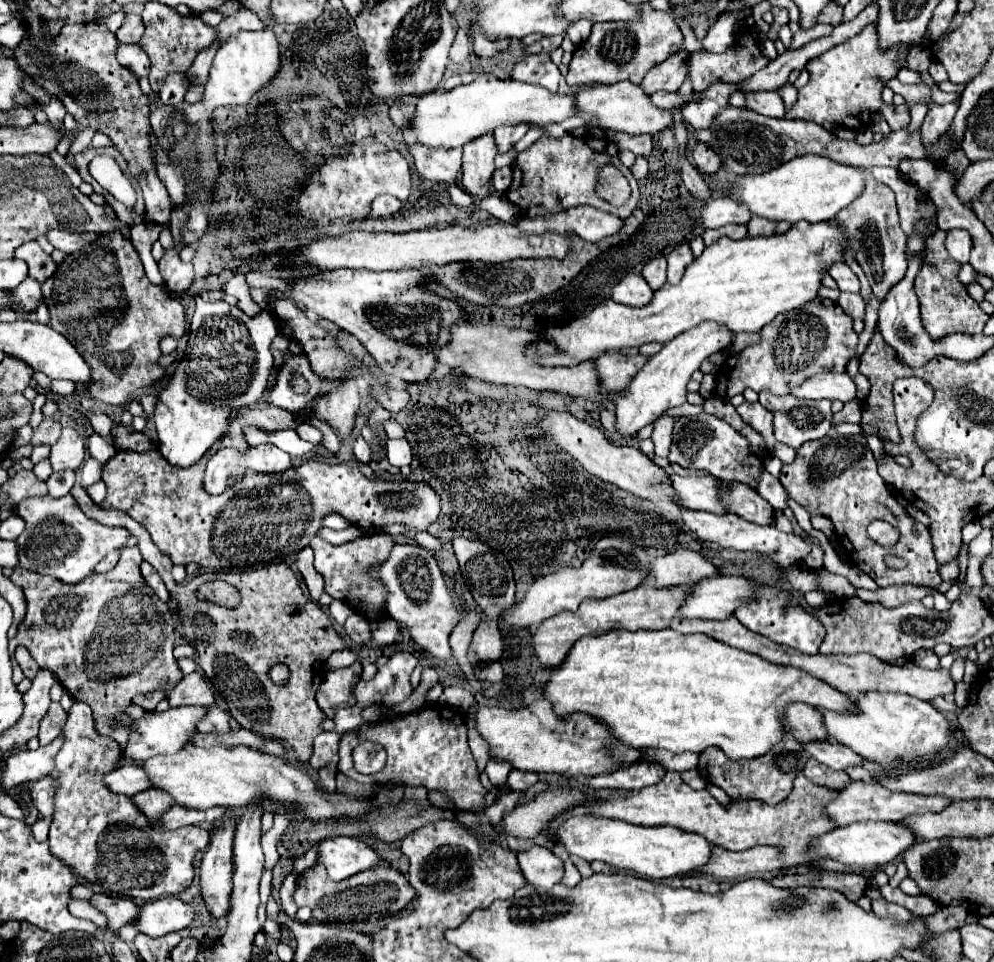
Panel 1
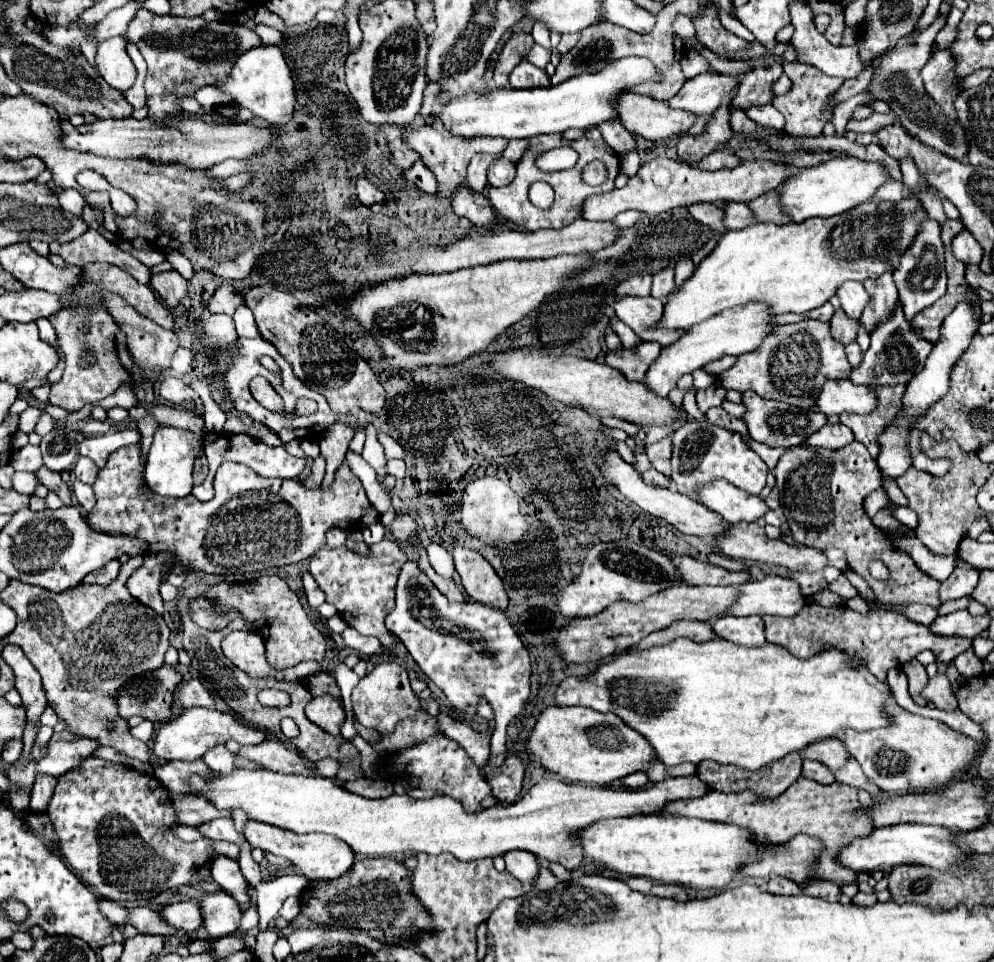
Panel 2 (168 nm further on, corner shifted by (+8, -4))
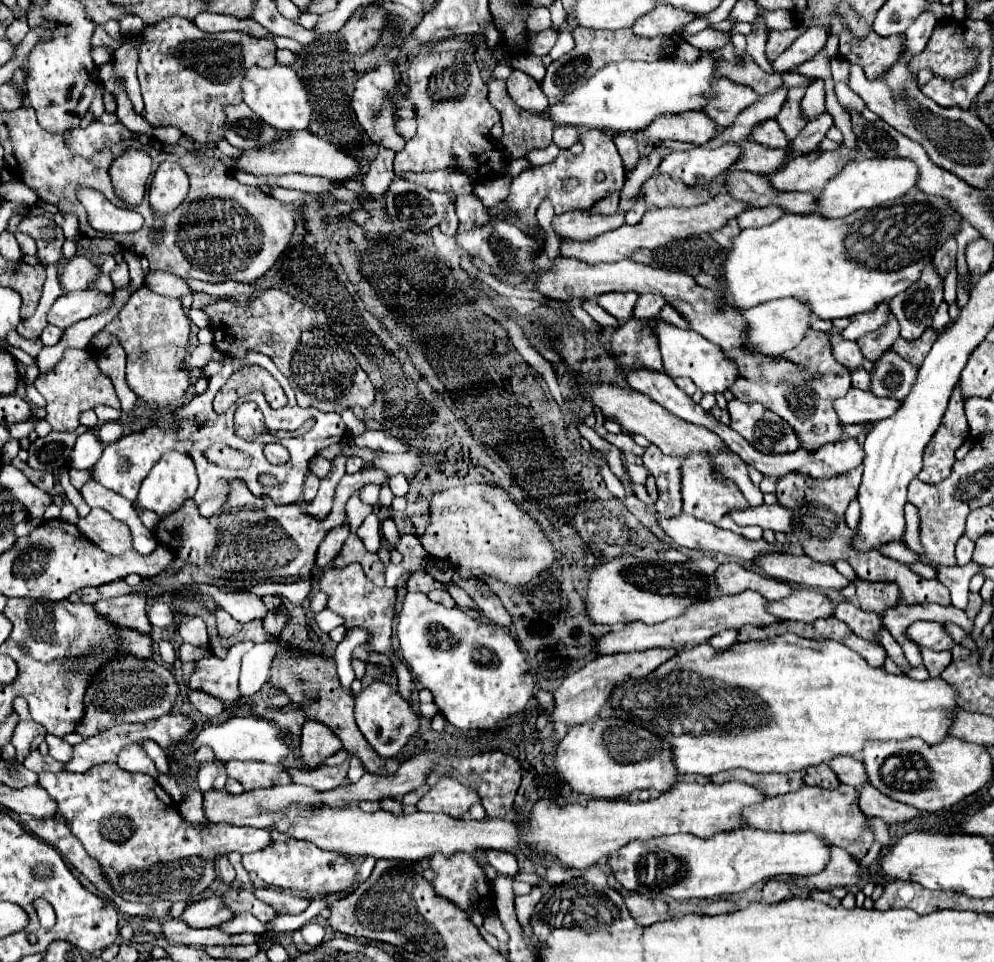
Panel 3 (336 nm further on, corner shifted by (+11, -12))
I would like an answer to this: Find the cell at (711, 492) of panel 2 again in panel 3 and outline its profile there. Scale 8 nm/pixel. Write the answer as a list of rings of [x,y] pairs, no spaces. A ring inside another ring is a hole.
[[[759,505],[743,511],[729,513],[737,525],[757,525],[761,529],[791,533],[793,531],[793,515],[781,505]]]

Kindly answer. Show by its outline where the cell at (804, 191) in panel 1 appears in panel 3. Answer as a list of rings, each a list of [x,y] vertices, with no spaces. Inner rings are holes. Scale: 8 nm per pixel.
[[[861,159],[849,163],[837,177],[833,177],[827,187],[819,193],[819,207],[817,211],[823,217],[839,219],[847,217],[857,209],[871,209],[885,201],[903,197],[917,185],[919,171],[911,159]]]

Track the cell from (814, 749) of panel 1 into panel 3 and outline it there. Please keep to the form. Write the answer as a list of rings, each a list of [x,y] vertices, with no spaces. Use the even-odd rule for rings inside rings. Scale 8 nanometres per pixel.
[[[869,783],[863,785],[863,789],[859,791],[859,807],[867,817],[879,817],[883,819],[887,825],[897,825],[897,823],[907,823],[911,819],[921,817],[923,813],[911,805],[903,805],[899,801],[893,801],[889,797],[885,797],[883,793],[879,793],[877,789],[873,789]]]

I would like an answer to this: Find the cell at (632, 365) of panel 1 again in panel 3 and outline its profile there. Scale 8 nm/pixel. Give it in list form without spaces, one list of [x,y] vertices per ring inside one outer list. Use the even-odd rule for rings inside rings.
[[[629,319],[611,335],[615,359],[621,363],[623,373],[627,373],[633,367],[647,367],[647,369],[663,371],[655,335],[643,335],[641,327],[643,327],[643,321]]]

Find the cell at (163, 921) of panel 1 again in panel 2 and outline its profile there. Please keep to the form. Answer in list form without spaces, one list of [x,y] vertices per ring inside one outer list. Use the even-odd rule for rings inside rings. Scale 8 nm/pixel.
[[[188,899],[188,901],[176,901],[176,903],[168,903],[160,909],[160,917],[176,927],[182,929],[186,933],[192,933],[200,927],[202,917],[198,911],[198,901],[196,899]]]

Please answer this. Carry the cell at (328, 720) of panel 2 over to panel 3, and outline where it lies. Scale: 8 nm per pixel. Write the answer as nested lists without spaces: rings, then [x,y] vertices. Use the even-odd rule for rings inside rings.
[[[305,721],[301,729],[301,761],[303,767],[315,769],[325,763],[327,757],[335,755],[341,749],[341,743],[333,731],[329,731],[323,723]]]

